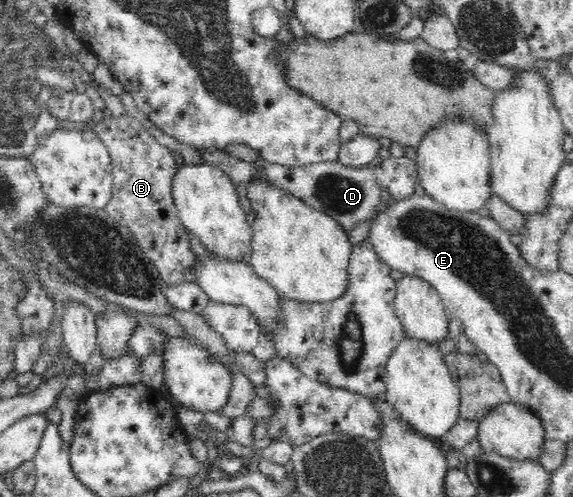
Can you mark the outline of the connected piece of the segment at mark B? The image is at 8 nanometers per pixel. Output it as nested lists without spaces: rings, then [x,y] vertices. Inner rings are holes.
[[[128,113],[96,122],[92,132],[103,142],[111,159],[113,191],[104,207],[107,218],[131,231],[157,266],[166,288],[197,282],[198,255],[191,249],[191,235],[180,219],[172,195],[174,179],[182,163],[177,153],[161,145],[141,121]]]

